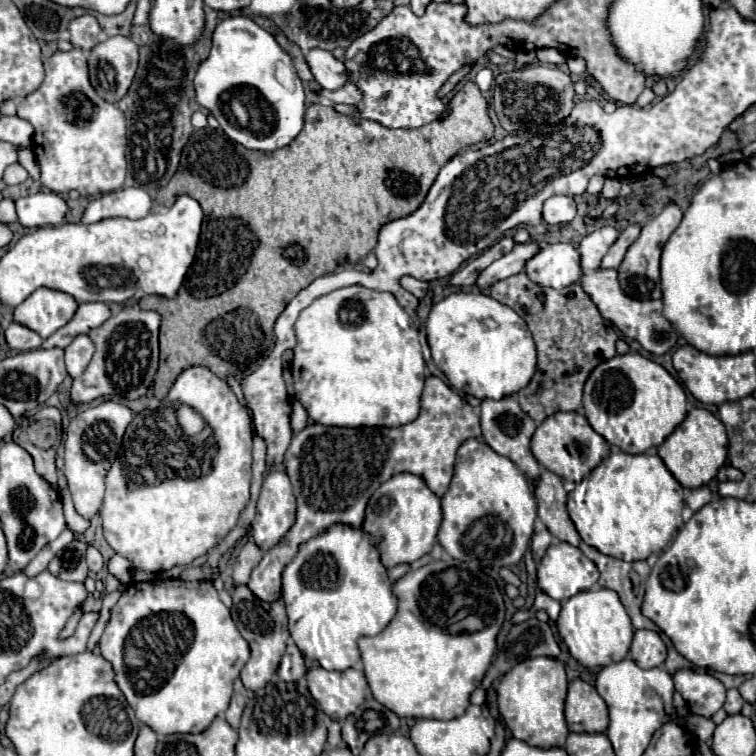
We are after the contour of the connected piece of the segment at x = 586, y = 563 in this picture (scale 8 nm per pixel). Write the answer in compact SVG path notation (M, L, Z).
M568 542L552 544L538 564L538 586L554 600L590 590L598 576L596 564Z

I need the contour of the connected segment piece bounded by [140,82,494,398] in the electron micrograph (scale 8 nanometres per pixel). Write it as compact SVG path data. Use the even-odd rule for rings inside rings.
M466 82L458 92L456 92L456 96L450 100L450 106L448 106L448 112L446 112L448 116L442 116L442 118L438 118L438 120L434 120L432 124L426 124L426 126L420 126L420 128L408 129L408 128L386 128L386 126L382 126L380 122L374 122L374 120L362 120L362 118L352 118L352 116L344 116L344 114L340 114L340 112L336 112L332 106L322 106L322 104L312 104L308 110L306 110L306 114L304 114L304 128L302 128L302 132L292 140L292 144L290 146L286 146L286 148L280 148L280 150L274 150L274 152L260 152L260 150L248 150L246 146L236 146L236 142L232 142L232 140L228 140L224 134L216 134L214 130L196 130L192 136L190 136L190 140L188 140L188 144L184 146L184 150L182 150L182 160L180 160L180 166L178 166L178 172L172 176L172 180L168 182L168 186L164 186L164 188L160 188L160 192L158 192L158 196L156 196L156 202L158 204L162 204L162 206L172 206L174 202L176 202L176 198L178 196L182 196L182 194L188 194L188 196L192 196L194 200L198 200L198 204L202 206L202 210L204 210L204 214L208 216L208 218L212 218L212 220L218 220L218 224L208 224L208 226L204 226L204 230L202 230L202 242L198 244L198 252L196 252L196 260L194 260L194 264L192 264L192 268L188 270L188 274L186 274L186 280L184 280L184 286L180 288L180 292L178 292L178 296L174 298L174 300L168 300L168 298L162 298L162 296L144 296L142 300L140 300L140 308L142 310L156 310L156 312L160 312L160 316L162 316L162 324L160 324L160 368L158 368L158 372L156 372L156 378L154 378L154 396L156 398L164 398L166 394L168 394L168 390L170 390L170 386L174 384L174 380L178 378L178 374L182 372L182 370L186 370L186 368L190 368L190 366L204 366L204 368L210 368L214 374L218 374L220 378L226 378L228 374L236 374L236 372L242 372L242 370L246 370L246 356L248 356L248 364L250 362L254 362L258 356L260 356L260 352L262 352L262 346L266 348L266 346L270 346L270 342L272 342L272 326L274 326L274 322L276 322L276 318L280 316L280 312L286 308L286 304L304 288L304 286L308 286L308 282L312 282L314 278L318 278L318 276L322 276L322 274L328 274L328 272L334 272L340 264L352 264L352 266L356 266L358 264L358 260L362 260L374 246L376 246L376 236L378 236L378 230L380 230L380 226L384 226L386 222L390 222L390 220L396 220L396 218L402 218L402 216L408 216L408 214L412 214L422 202L424 202L424 198L426 198L426 194L428 194L428 190L430 190L430 186L432 186L432 182L436 180L436 176L438 176L438 172L440 172L440 168L450 160L450 158L454 158L462 148L466 148L466 146L472 146L472 144L478 144L478 142L484 142L484 140L490 140L492 136L494 136L494 126L492 126L492 122L490 122L490 116L488 116L488 102L486 102L486 98L482 96L482 92L478 90L478 86L474 84L474 82ZM244 150L248 150L248 166L244 166ZM280 194L286 194L286 196L282 196L282 202L280 204L276 204L276 196L280 196ZM220 220L228 220L228 226L222 226L220 224Z

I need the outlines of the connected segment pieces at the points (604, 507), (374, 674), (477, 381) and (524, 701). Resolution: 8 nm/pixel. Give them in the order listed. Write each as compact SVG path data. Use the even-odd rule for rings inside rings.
M612 452L570 494L568 514L580 538L602 554L636 562L660 552L682 526L684 488L656 454Z
M436 560L402 576L392 592L398 598L396 616L380 634L358 640L374 698L400 718L456 718L464 714L470 694L482 684L492 664L496 636L504 622L506 606L496 580L480 568L470 570L464 562Z
M456 292L434 304L426 320L426 332L432 360L446 374L450 386L480 400L500 400L502 396L510 396L522 390L536 372L536 346L532 342L530 330L526 328L526 322L512 308L496 302L482 292Z
M530 658L528 662L516 664L498 682L498 708L510 728L512 736L536 746L536 748L560 748L568 736L568 726L564 720L564 700L566 700L566 670L556 658Z

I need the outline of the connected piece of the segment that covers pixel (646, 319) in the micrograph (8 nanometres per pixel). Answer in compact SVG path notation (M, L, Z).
M598 268L590 274L582 274L578 284L590 296L590 300L596 304L596 308L600 310L600 314L608 322L612 322L624 336L628 336L632 340L638 340L642 344L642 348L646 348L648 352L660 356L660 354L666 354L676 344L678 334L672 328L672 324L662 316L662 300L640 302L640 300L628 298L618 286L616 270L600 270Z

